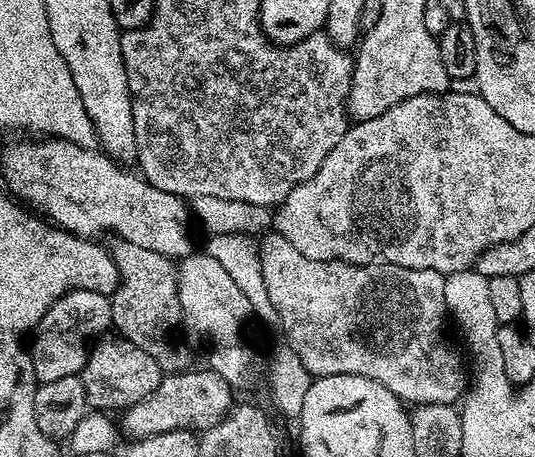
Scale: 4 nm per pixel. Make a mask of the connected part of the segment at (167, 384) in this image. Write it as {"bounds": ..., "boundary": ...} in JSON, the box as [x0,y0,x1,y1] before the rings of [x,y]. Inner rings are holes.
{"bounds":[120,370,236,438],"boundary":[[[179,370],[173,374],[163,375],[160,386],[148,398],[136,402],[120,420],[121,427],[126,428],[134,438],[155,436],[165,432],[192,432],[201,434],[212,426],[219,424],[230,415],[236,399],[232,385],[220,374],[209,370],[203,372],[186,372]],[[126,427],[126,428],[125,428]]]}

